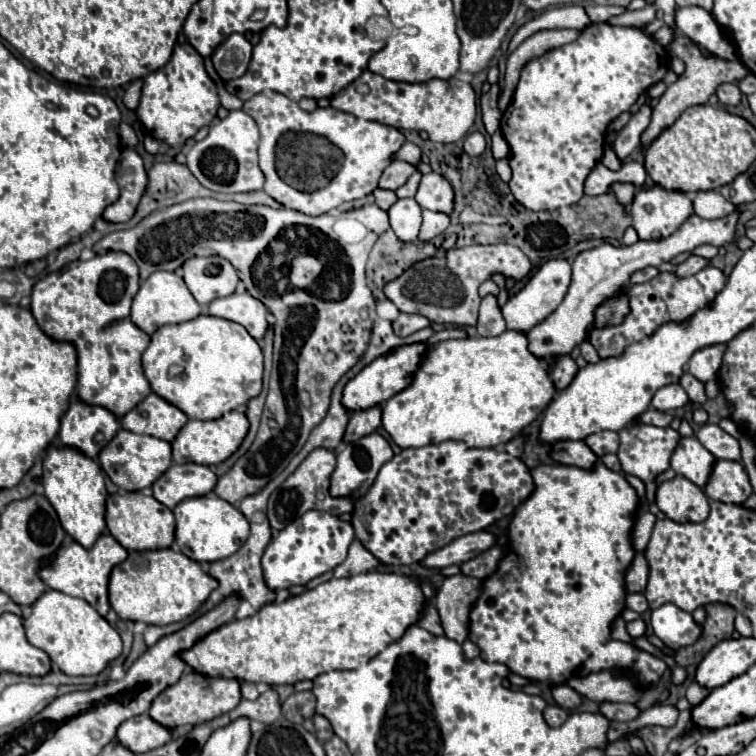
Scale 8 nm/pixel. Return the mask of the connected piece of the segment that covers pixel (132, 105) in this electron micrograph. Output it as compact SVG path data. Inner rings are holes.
M137 79L133 81L127 89L125 89L125 95L123 95L123 103L127 109L135 111L137 105L139 105L139 97L141 97L141 87L143 87L143 79Z

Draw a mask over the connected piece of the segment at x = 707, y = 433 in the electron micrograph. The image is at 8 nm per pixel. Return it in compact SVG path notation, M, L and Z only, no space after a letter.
M705 423L697 431L697 439L703 443L705 449L709 449L717 459L729 459L729 461L741 461L741 449L739 441L725 433L719 425Z

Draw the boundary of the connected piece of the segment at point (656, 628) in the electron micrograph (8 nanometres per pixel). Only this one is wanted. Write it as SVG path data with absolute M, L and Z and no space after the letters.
M665 603L651 613L653 633L669 647L687 647L703 637L703 627L691 613L679 609L675 603Z

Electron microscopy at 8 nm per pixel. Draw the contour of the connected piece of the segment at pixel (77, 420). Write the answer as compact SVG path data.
M75 397L61 419L59 439L65 447L79 449L83 455L97 459L99 451L115 437L117 429L119 419L111 411L91 407Z

